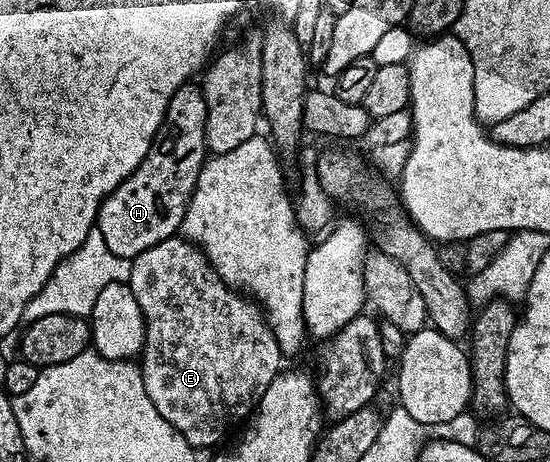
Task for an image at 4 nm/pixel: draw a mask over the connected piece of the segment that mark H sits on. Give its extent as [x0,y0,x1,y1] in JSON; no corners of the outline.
[97,84,208,259]

